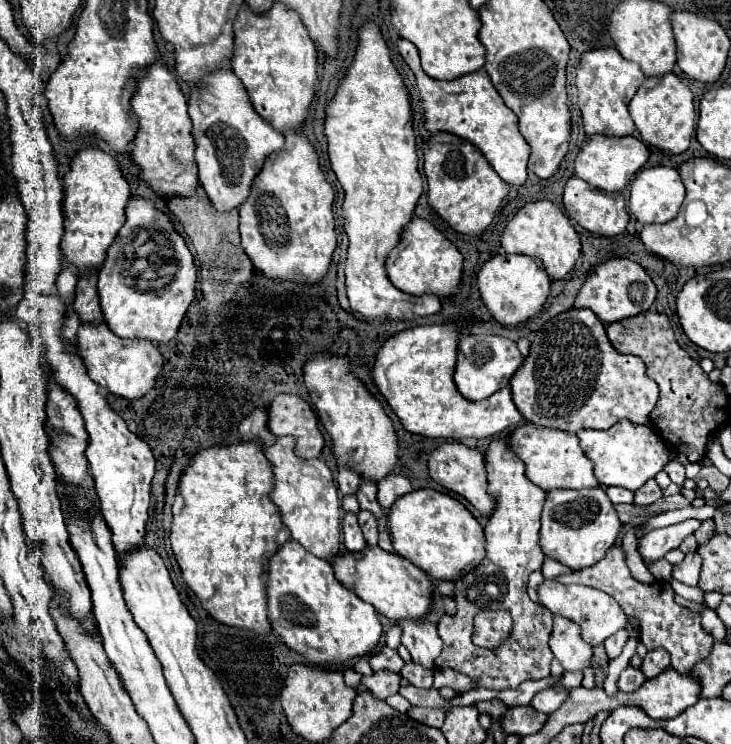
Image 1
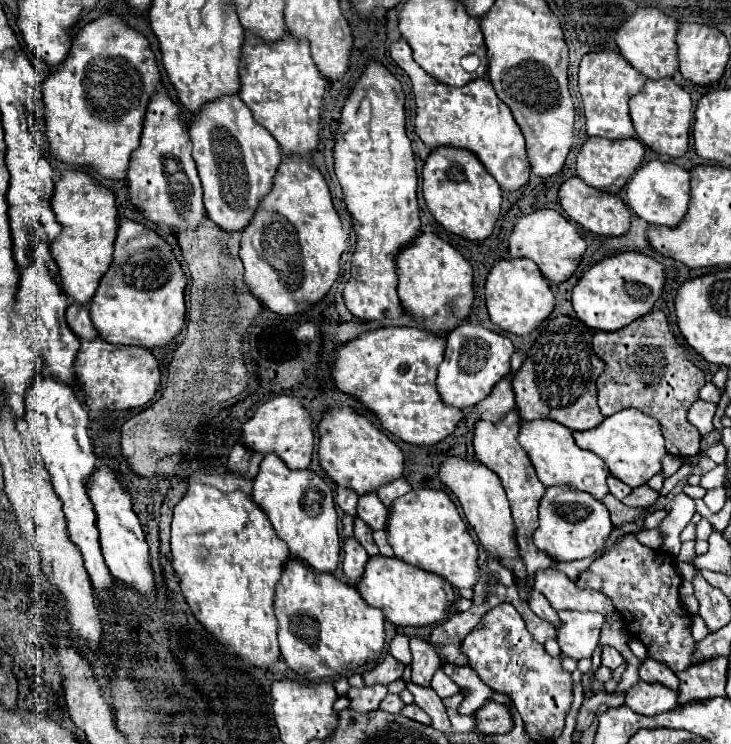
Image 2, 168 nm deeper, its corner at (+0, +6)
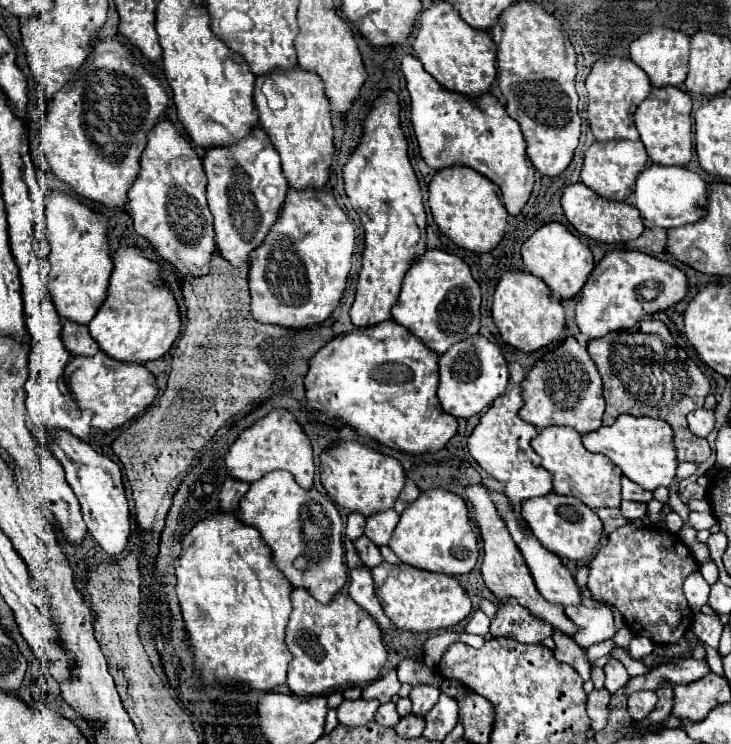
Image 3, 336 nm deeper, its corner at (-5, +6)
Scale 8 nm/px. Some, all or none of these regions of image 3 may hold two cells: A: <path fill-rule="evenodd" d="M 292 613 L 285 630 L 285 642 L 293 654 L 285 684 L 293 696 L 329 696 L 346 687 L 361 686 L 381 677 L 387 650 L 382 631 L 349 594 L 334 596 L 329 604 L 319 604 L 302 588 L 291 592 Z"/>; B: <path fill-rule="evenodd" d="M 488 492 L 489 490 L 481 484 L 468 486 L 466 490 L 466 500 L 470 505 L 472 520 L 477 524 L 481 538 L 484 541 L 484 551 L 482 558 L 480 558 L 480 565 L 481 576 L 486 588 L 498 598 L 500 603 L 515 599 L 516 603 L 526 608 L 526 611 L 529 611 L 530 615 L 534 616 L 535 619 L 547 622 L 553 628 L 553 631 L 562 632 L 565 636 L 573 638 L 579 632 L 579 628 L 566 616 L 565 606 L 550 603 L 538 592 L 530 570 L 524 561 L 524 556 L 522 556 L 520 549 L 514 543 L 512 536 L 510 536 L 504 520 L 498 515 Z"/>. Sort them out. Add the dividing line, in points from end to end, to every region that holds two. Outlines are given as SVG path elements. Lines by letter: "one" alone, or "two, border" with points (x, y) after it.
A: one
B: one

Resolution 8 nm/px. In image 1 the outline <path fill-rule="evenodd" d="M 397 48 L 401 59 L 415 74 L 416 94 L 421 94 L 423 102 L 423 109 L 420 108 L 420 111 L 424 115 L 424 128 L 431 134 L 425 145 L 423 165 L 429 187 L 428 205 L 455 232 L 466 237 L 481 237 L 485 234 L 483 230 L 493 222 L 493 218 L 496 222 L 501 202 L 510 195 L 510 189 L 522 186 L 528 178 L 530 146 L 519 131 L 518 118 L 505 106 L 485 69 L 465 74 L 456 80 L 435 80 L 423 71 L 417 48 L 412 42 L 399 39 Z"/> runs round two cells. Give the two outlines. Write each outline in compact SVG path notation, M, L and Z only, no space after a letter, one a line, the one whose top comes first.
M399 39L397 48L401 59L415 74L416 94L421 94L423 102L420 111L424 115L424 128L431 135L448 133L466 140L480 150L506 185L510 188L522 186L528 178L530 146L519 131L517 116L505 106L486 70L479 69L456 80L435 80L423 71L417 48L412 42Z
M453 134L430 135L424 149L425 177L429 190L428 205L445 220L455 232L466 237L481 237L485 228L497 220L501 202L510 195L506 185L477 147Z

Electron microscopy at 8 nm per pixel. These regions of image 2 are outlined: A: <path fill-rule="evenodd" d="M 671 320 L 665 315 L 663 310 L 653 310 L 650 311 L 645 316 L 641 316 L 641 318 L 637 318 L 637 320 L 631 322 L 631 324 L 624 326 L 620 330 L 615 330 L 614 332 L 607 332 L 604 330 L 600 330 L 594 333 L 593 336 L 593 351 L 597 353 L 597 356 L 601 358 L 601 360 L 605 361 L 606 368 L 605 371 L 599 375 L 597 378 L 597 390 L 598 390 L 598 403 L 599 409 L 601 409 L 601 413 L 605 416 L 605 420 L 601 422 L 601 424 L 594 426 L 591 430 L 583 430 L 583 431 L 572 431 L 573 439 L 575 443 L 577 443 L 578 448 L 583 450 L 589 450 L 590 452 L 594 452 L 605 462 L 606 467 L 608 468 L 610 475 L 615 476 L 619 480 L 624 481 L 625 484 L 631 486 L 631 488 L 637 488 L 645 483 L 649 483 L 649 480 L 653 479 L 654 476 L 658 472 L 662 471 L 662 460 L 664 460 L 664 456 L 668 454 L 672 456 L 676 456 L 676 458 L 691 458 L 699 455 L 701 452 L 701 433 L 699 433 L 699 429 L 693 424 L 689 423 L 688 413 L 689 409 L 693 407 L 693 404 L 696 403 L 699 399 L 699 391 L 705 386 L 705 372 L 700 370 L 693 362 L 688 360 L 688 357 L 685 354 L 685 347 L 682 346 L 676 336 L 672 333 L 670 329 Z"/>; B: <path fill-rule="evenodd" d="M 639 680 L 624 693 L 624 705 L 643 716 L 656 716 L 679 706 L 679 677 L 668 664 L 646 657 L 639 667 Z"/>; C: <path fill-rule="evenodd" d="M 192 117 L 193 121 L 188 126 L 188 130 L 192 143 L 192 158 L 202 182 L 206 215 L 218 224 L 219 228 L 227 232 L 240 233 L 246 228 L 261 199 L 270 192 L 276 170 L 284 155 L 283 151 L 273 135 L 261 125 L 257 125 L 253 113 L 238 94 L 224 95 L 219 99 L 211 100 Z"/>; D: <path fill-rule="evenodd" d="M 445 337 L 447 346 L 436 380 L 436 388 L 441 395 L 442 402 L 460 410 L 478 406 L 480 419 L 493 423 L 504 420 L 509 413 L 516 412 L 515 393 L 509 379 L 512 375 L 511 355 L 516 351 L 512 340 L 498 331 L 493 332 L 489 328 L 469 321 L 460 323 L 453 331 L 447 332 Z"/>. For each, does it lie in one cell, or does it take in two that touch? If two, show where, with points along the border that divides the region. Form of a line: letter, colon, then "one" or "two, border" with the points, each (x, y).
A: two, border (605, 417), (625, 408), (636, 408), (650, 415), (659, 424), (660, 433), (667, 452)
B: two, border (640, 679), (644, 679), (647, 682), (659, 681), (677, 689)
C: one
D: two, border (508, 378), (504, 376), (478, 406)

